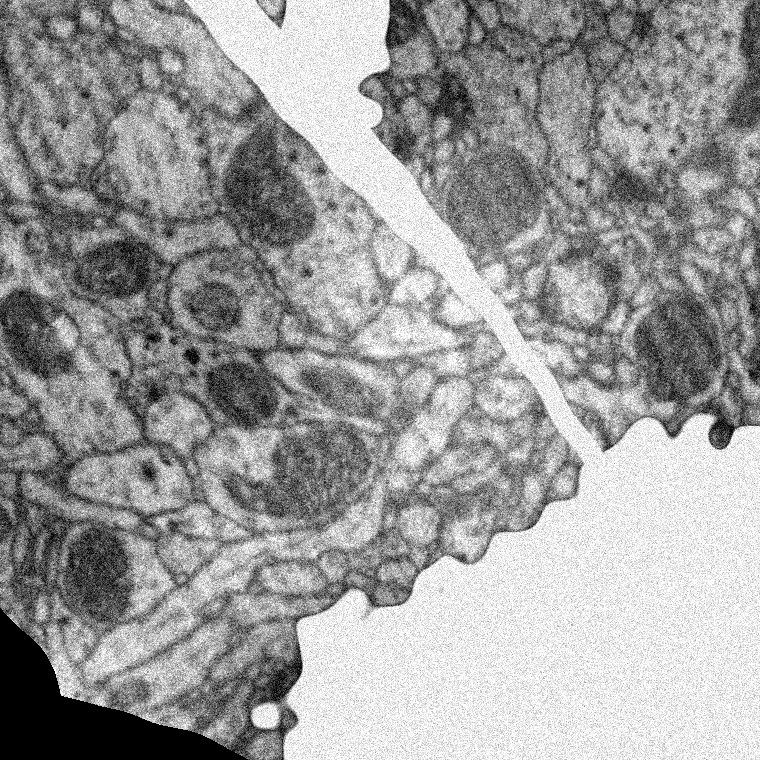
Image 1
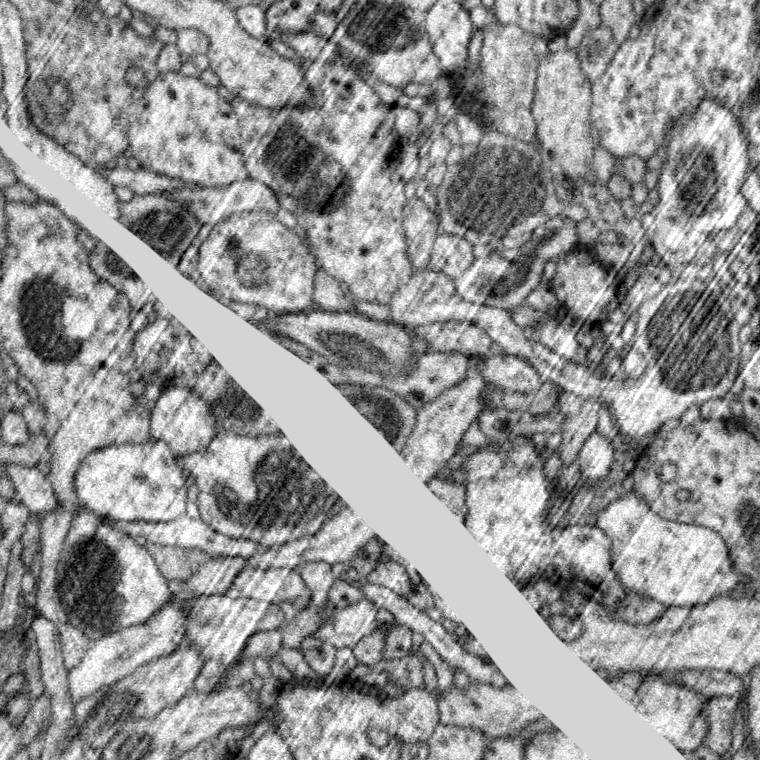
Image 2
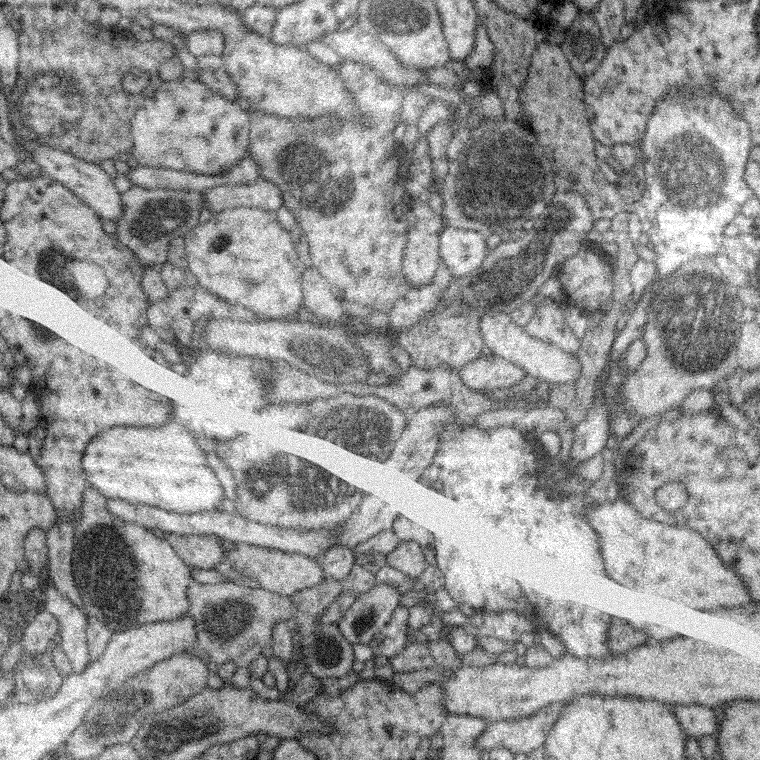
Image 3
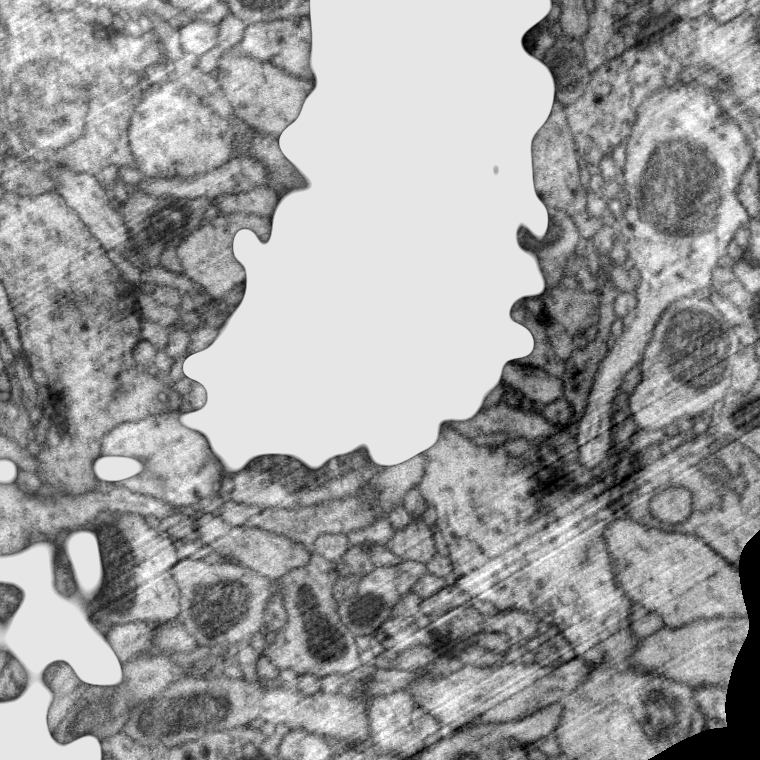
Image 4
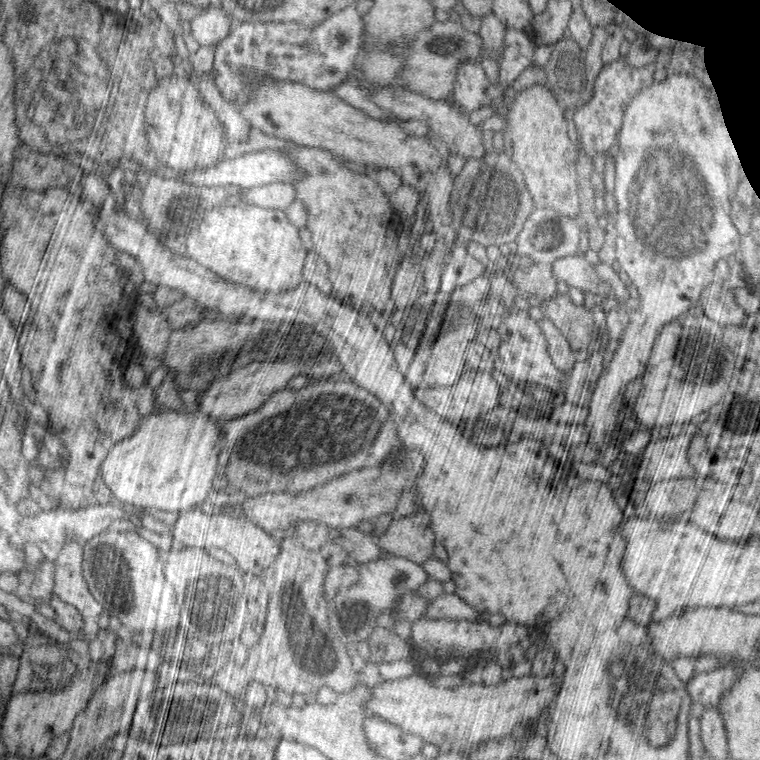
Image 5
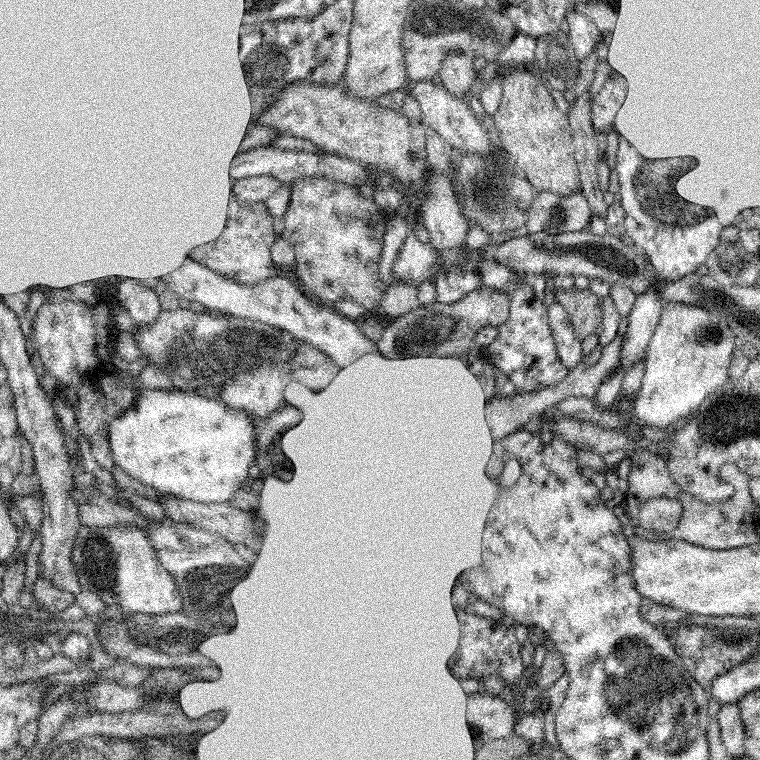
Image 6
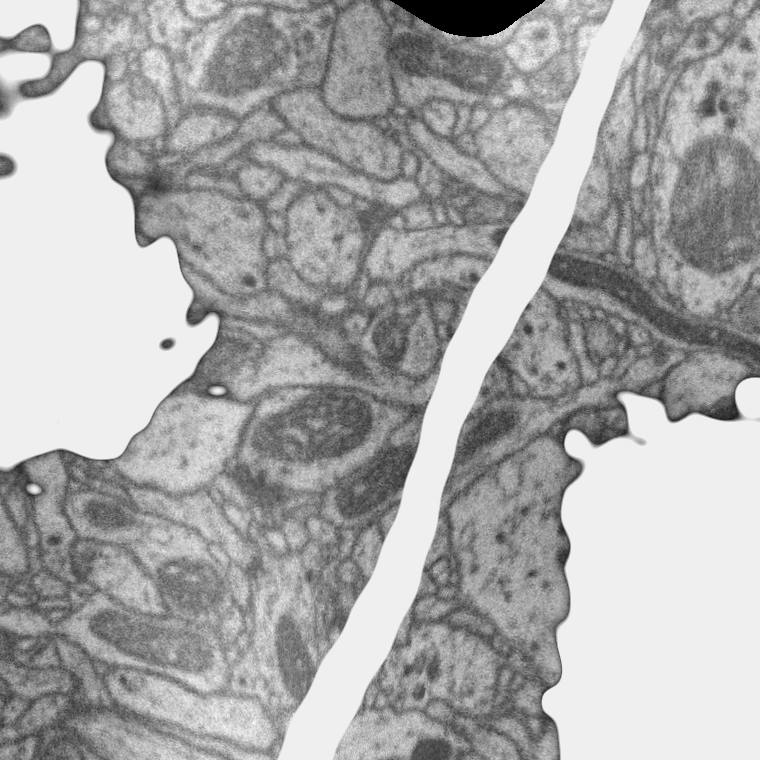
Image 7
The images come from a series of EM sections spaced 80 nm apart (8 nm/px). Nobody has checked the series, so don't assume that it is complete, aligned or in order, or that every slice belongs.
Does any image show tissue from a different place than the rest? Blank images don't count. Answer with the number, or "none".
none

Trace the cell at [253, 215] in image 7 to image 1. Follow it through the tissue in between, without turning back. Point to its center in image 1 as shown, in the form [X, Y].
[216, 296]

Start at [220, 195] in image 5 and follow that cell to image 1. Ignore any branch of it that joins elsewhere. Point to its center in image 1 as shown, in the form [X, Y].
[105, 267]

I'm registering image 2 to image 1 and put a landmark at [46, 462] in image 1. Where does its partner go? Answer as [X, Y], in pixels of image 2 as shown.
[48, 463]

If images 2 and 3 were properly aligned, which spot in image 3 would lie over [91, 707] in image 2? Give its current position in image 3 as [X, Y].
[118, 698]

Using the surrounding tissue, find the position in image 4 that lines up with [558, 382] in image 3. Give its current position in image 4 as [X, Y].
[549, 403]

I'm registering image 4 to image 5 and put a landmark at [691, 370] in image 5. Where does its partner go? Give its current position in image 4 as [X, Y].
[694, 359]

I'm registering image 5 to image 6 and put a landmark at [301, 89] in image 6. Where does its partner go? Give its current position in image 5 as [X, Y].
[303, 99]

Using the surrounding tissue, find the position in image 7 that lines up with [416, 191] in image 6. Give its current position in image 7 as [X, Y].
[393, 194]

